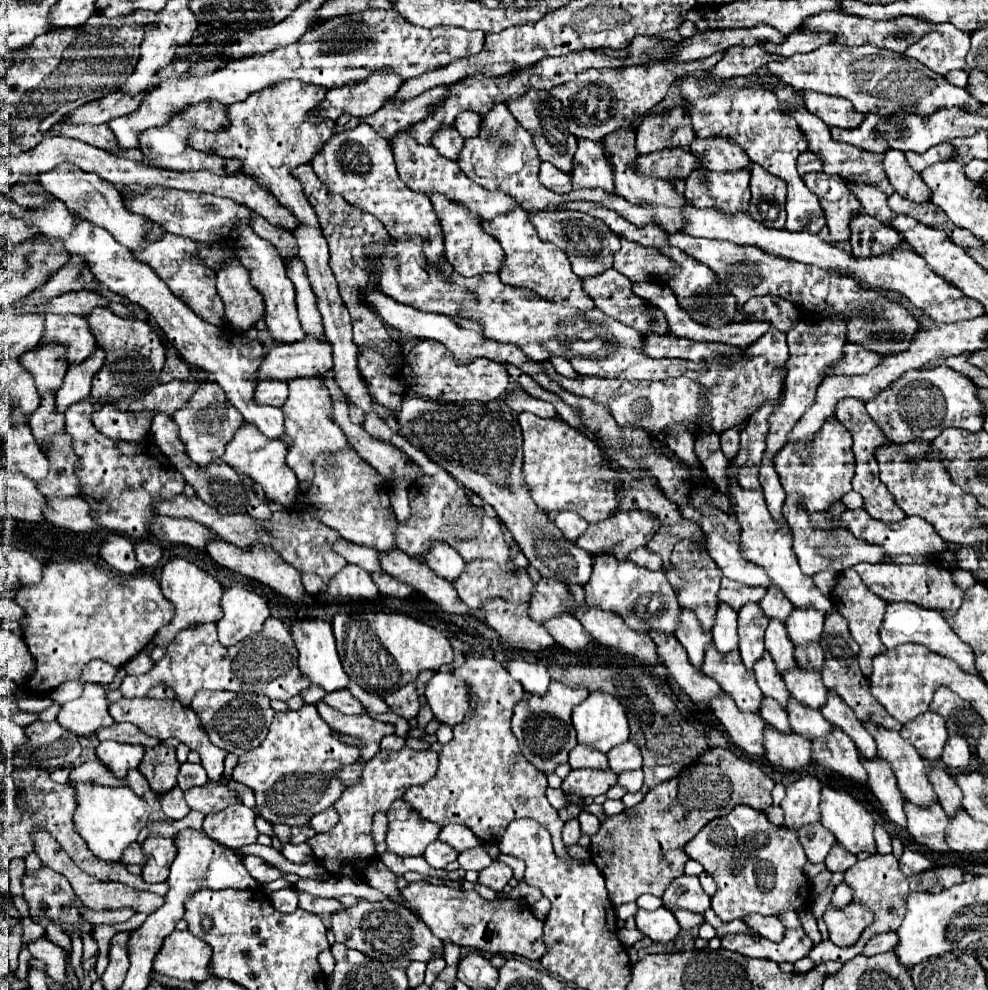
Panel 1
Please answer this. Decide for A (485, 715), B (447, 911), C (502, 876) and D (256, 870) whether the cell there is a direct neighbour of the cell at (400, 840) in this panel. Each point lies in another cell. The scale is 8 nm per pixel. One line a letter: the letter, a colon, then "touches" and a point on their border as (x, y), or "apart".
A: touches (418, 814)
B: apart
C: apart
D: apart

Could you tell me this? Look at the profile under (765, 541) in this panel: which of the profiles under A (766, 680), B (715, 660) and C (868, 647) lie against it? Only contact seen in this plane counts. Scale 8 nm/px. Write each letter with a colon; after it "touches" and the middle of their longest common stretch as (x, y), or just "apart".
A: apart
B: apart
C: touches (831, 602)

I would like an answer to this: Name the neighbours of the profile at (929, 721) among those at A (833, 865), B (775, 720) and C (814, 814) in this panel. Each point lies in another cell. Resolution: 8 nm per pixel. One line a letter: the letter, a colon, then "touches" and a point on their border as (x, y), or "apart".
A: apart
B: apart
C: apart

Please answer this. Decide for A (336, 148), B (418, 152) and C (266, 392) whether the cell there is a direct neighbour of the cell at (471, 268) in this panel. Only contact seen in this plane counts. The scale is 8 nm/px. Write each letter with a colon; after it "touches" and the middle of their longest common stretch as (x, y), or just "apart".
A: touches (438, 223)
B: touches (458, 201)
C: apart

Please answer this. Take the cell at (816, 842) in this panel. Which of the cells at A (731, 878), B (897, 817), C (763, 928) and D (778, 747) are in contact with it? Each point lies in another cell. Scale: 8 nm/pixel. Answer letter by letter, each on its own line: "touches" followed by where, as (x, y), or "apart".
A: touches (802, 846)
B: apart
C: apart
D: apart

